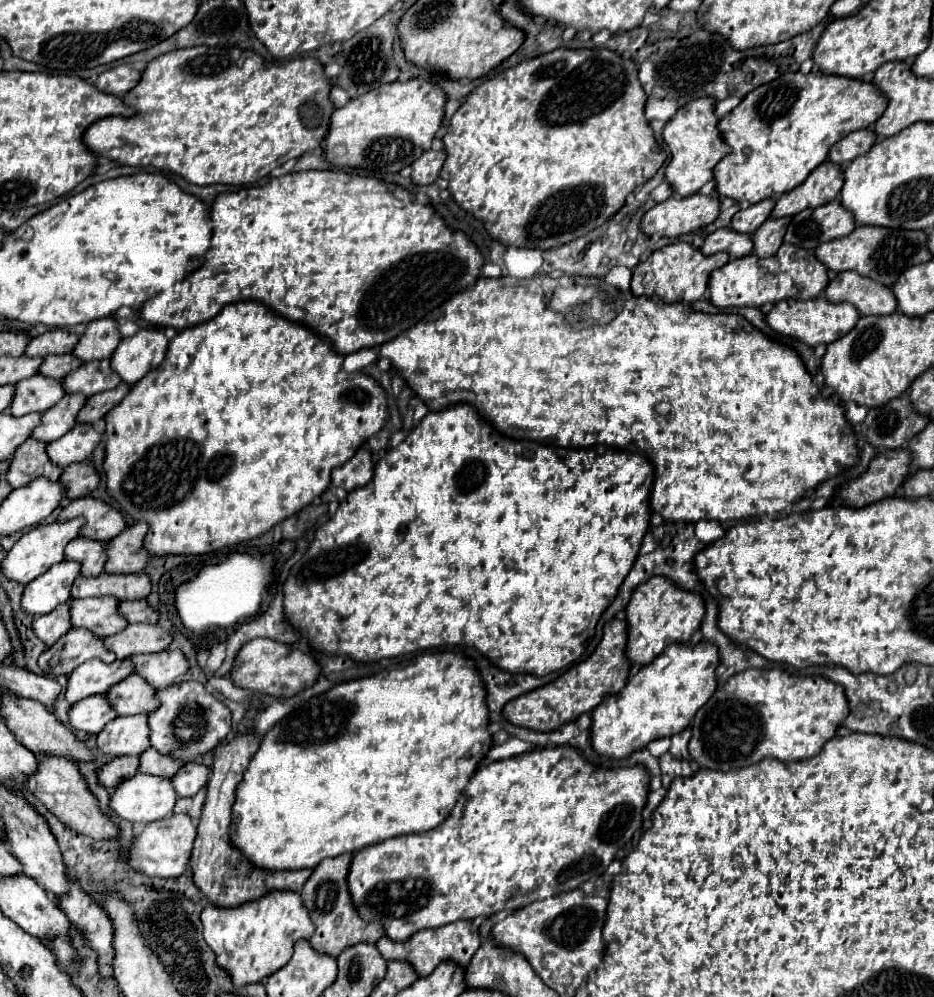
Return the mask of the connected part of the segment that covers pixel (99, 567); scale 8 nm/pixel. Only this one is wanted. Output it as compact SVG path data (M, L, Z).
M77 538L65 548L65 558L81 562L81 576L97 576L103 572L103 566L107 562L105 548L105 540Z

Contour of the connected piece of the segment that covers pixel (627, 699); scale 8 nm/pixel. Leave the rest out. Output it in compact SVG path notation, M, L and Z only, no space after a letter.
M713 642L671 644L651 664L633 674L625 688L593 710L591 742L601 756L625 758L645 744L679 734L689 726L695 712L713 696L717 688L715 670L719 666L719 648Z

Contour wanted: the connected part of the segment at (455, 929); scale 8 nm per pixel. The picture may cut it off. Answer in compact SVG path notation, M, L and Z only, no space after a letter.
M457 920L457 922L445 924L443 928L429 928L429 930L421 930L417 934L409 936L409 940L405 940L405 960L409 964L413 964L413 968L419 972L419 976L429 976L437 968L437 964L441 964L447 958L451 958L459 966L467 968L471 956L481 946L479 930L471 928L471 924L473 924L473 920Z

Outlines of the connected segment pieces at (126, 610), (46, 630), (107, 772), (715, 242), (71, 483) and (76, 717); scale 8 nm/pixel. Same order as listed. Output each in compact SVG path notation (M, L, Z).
M135 600L135 602L121 602L119 612L127 616L129 624L145 622L145 624L157 624L159 622L159 612L153 610L147 600Z
M63 602L59 604L53 612L49 614L43 614L43 616L37 616L35 622L33 622L33 630L35 634L49 646L53 646L63 634L67 634L73 624L71 624L71 618L69 618L69 610L71 610L71 604L69 602Z
M121 756L111 760L107 766L103 766L97 772L97 778L101 784L105 784L107 788L115 788L119 786L123 780L135 776L139 770L139 758L137 756Z
M719 228L705 238L701 252L707 256L717 252L729 252L731 258L741 258L753 252L753 240L749 234L739 234L733 228Z
M89 460L69 464L61 476L61 482L67 486L69 500L89 496L99 486L99 480L101 478Z
M89 696L69 710L69 720L75 730L83 730L89 734L99 734L107 722L115 718L115 710L109 704L107 696Z

